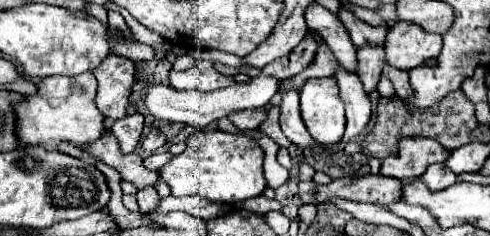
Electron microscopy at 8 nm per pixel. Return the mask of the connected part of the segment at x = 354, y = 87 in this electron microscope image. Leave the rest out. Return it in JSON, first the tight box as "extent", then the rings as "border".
{"extent":[335,70,371,142],"border":[[[337,70],[335,78],[341,86],[341,98],[345,98],[347,108],[347,128],[343,134],[343,142],[351,142],[359,134],[363,134],[371,120],[371,100],[365,90],[361,90],[361,80],[357,78],[357,74]]]}

